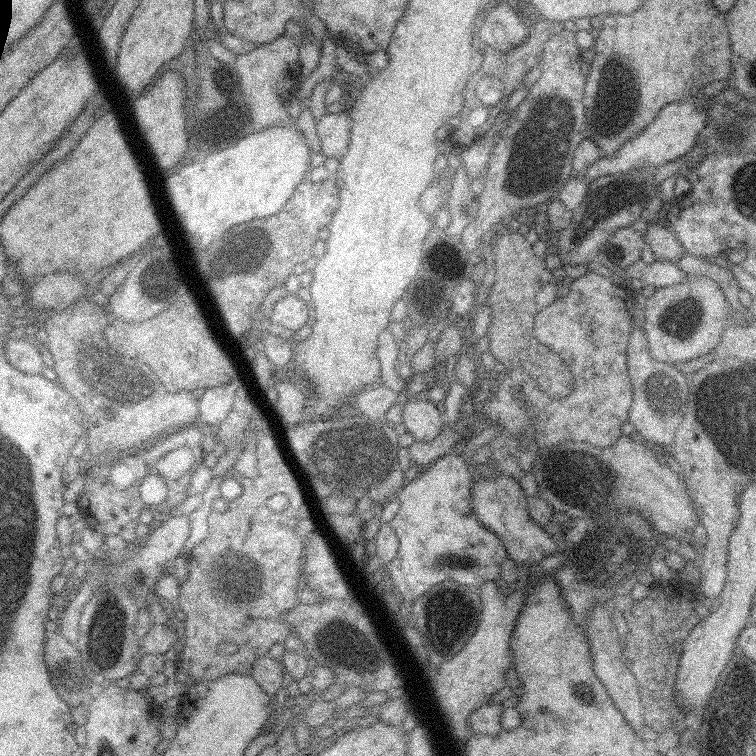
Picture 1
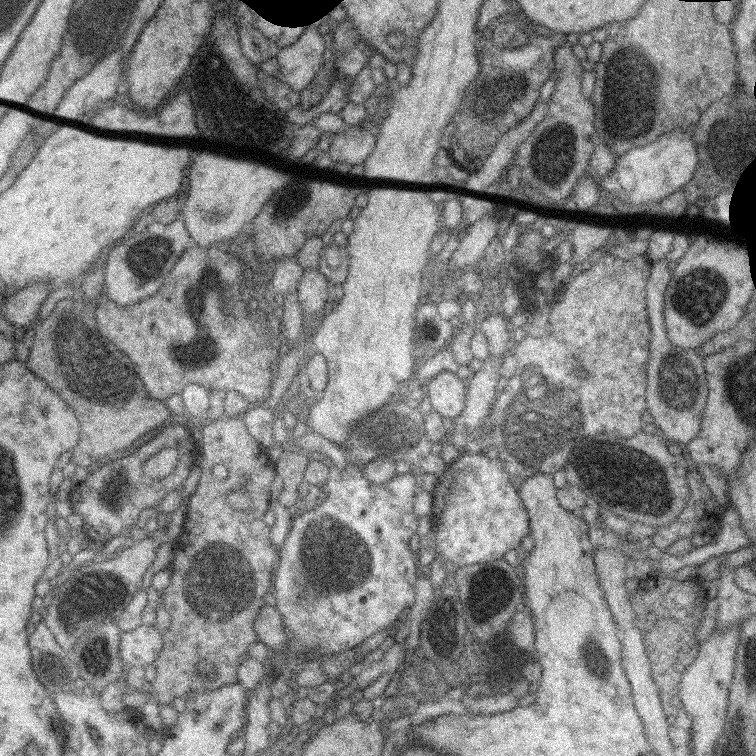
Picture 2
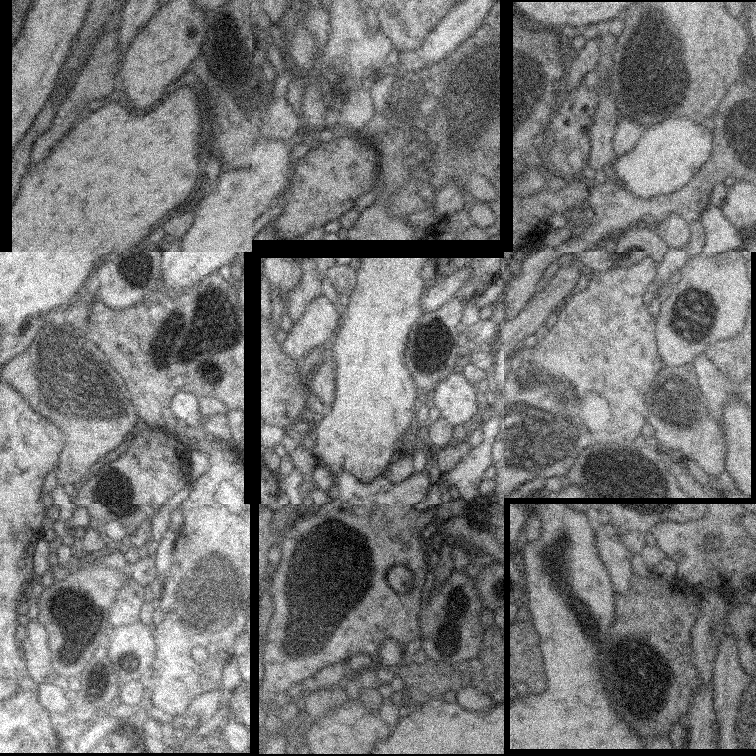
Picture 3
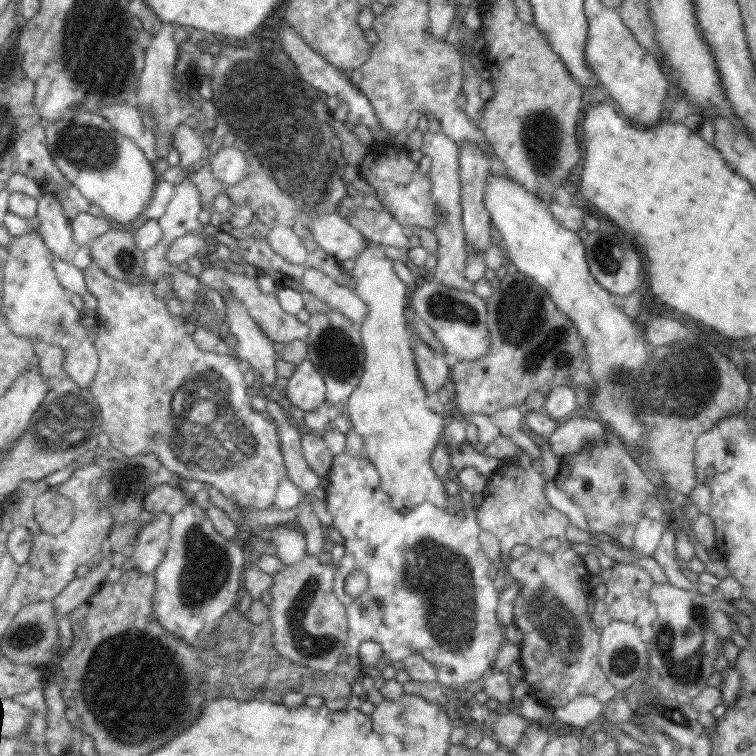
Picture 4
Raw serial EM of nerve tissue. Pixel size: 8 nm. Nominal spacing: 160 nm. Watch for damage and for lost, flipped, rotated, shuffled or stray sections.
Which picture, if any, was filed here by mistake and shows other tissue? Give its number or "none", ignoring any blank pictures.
none

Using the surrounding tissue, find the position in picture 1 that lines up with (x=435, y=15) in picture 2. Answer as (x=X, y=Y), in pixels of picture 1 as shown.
(x=425, y=11)

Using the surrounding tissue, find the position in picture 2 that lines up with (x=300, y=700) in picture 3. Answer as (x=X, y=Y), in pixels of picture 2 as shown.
(x=294, y=699)

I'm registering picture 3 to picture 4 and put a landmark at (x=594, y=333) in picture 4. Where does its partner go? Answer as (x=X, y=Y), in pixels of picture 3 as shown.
(x=152, y=333)

